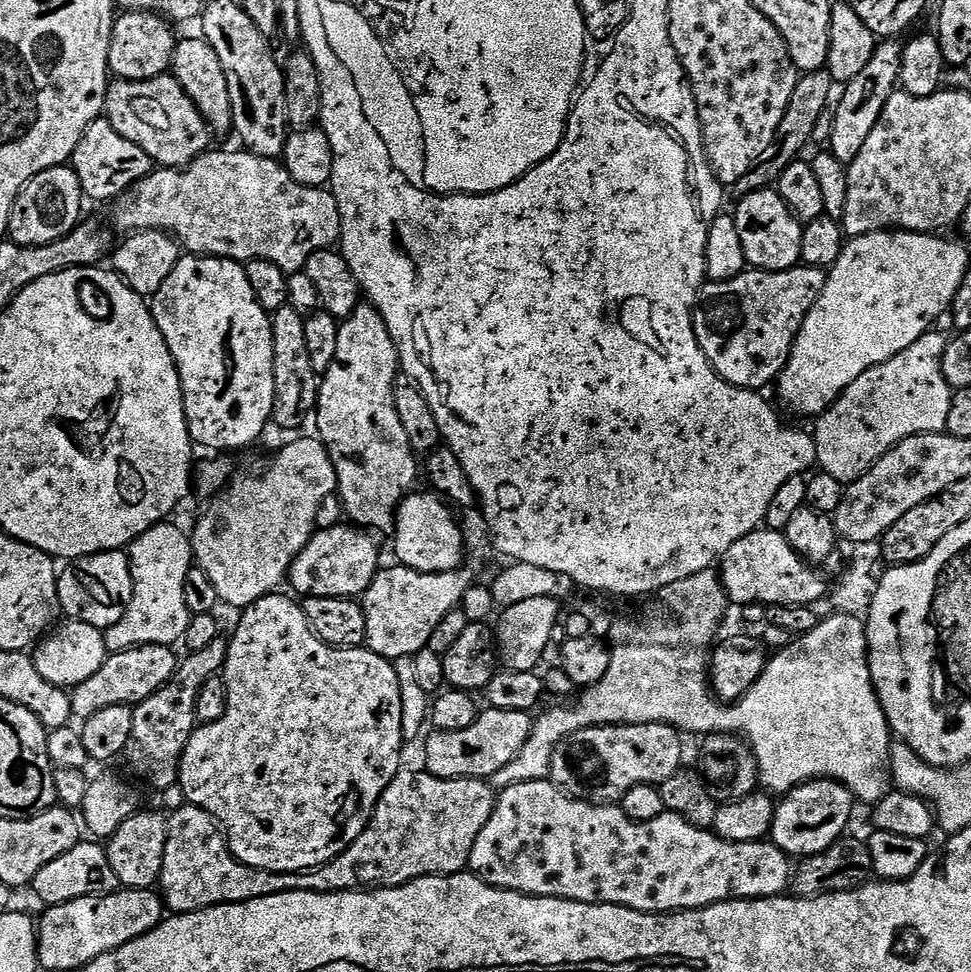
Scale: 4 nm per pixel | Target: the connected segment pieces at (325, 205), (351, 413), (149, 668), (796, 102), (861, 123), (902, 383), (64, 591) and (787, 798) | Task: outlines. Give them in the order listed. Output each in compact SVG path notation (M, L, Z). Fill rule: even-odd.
M209 150L189 164L186 170L157 167L111 205L111 227L117 233L124 232L120 234L166 232L175 236L189 253L198 256L221 256L223 260L237 262L269 260L286 273L301 271L310 254L332 248L339 241L338 201L327 187L311 188L302 186L302 182L294 182L279 159L271 160L247 150L239 151Z
M362 302L338 330L338 354L330 370L323 373L314 424L316 420L318 439L328 447L334 462L338 500L340 496L348 511L347 519L364 530L395 529L396 511L400 509L404 497L413 491L416 472L418 476L417 453L412 451L402 418L395 409L395 380L400 371L400 355L382 314L373 304Z
M142 644L111 653L92 677L71 689L73 717L83 722L110 706L135 706L150 698L150 694L158 694L158 690L162 690L162 686L166 686L166 682L170 682L176 673L178 656L172 652L175 651L167 644Z
M827 70L806 72L801 75L798 86L794 86L794 98L790 98L790 106L786 106L786 114L782 114L782 126L778 126L778 134L770 150L766 150L766 154L762 154L760 163L746 170L746 174L742 174L742 178L738 178L738 182L734 185L737 197L749 196L752 192L763 188L772 188L779 181L786 166L794 163L803 153L800 151L812 144L814 126L818 126L818 118L822 118L822 114L829 111L833 103L832 88L834 89L834 81Z
M896 38L881 39L877 43L874 58L866 66L866 70L862 70L858 78L854 78L846 85L841 91L844 92L841 96L839 93L838 103L834 108L836 114L834 134L830 141L830 151L834 158L838 158L838 162L847 166L854 162L854 158L858 158L858 153L862 151L866 138L870 138L874 125L878 123L878 118L882 118L882 110L886 110L886 102L890 102L892 95L898 91L901 70L901 41Z
M927 332L913 345L902 350L901 354L892 356L885 363L866 371L861 378L856 378L843 395L822 416L817 417L813 436L816 461L821 471L849 484L868 472L898 442L918 434L943 432L947 429L954 392L944 374L944 354L948 338L938 332Z
M127 551L119 552L99 552L93 556L84 556L82 559L75 561L72 568L66 574L60 576L58 582L58 598L60 599L61 613L68 620L81 620L90 626L107 630L114 626L126 614L126 610L132 601L134 594L134 582L132 581L132 563L128 560Z
M808 780L793 788L781 800L784 801L776 804L770 840L789 858L822 854L822 850L834 846L834 842L849 831L848 823L852 820L852 811L858 807L852 791L837 780Z

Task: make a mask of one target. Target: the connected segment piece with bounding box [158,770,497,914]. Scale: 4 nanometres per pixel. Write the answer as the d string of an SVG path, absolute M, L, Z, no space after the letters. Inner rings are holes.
M401 770L394 782L386 786L364 833L341 856L335 856L328 864L310 872L267 872L246 866L236 859L232 849L228 847L225 833L215 818L206 810L185 802L167 817L166 854L158 885L165 909L172 914L197 912L219 904L250 902L254 898L266 898L270 894L283 892L354 892L397 888L399 884L409 884L423 876L452 876L455 872L465 871L474 850L474 842L478 834L482 834L482 826L486 826L486 822L490 822L490 814L494 814L497 793L487 779L443 780L431 776L426 770L419 771Z

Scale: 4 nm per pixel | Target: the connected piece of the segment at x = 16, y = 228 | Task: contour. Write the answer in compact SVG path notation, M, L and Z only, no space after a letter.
M71 166L51 168L38 174L18 194L12 207L8 236L13 244L38 246L61 240L81 223L80 211L86 205L86 197L78 182L78 174Z

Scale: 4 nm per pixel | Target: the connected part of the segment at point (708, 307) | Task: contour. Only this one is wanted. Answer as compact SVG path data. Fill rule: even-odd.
M797 266L781 272L745 270L738 278L705 283L703 299L699 301L692 321L698 346L702 346L716 373L736 388L764 390L767 384L775 385L790 358L798 330L814 302L818 302L827 278L825 269Z

